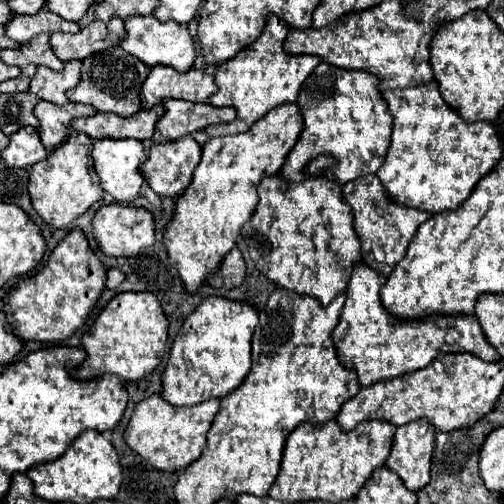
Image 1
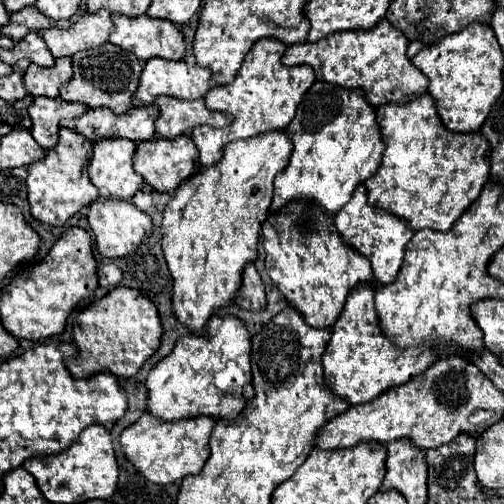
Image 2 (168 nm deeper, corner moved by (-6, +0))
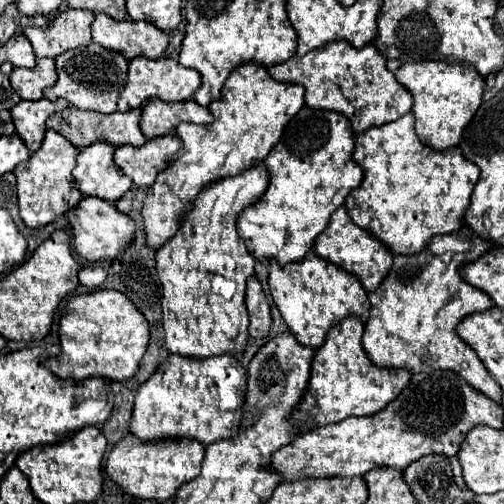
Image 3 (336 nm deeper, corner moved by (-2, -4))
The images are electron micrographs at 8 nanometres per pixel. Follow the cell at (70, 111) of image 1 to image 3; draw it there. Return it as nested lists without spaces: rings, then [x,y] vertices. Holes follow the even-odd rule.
[[[38,99],[38,101],[20,101],[18,105],[14,105],[14,109],[10,111],[10,117],[14,121],[16,133],[18,137],[22,137],[24,145],[30,151],[38,151],[46,133],[46,119],[48,115],[62,111],[68,107],[68,101],[62,99]]]

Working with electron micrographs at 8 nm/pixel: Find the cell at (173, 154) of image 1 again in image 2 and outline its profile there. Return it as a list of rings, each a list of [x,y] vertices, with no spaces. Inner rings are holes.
[[[188,135],[176,139],[154,139],[138,145],[134,155],[134,171],[144,177],[144,181],[156,191],[174,191],[178,185],[188,181],[200,169],[198,149]]]

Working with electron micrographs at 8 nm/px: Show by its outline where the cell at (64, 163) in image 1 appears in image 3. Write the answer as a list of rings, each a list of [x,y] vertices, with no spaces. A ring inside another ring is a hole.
[[[48,129],[42,147],[36,153],[32,153],[28,161],[24,161],[14,169],[20,217],[26,227],[44,227],[78,205],[82,195],[72,177],[76,157],[78,149],[74,149],[74,145],[70,145],[70,141],[66,141],[60,133]]]

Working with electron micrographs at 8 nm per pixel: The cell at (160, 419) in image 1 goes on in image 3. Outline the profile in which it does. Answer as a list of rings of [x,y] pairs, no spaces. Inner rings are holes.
[[[128,433],[112,449],[112,453],[106,461],[106,475],[116,485],[120,485],[124,493],[128,493],[132,497],[166,501],[172,495],[176,495],[180,485],[198,477],[202,457],[204,457],[204,447],[198,441],[166,439],[166,441],[142,443],[142,441],[138,441],[138,437]]]

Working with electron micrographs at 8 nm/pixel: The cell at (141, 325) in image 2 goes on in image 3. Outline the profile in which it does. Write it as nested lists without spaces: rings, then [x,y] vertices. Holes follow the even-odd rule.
[[[96,289],[92,293],[82,293],[70,297],[62,311],[58,323],[60,355],[48,359],[46,367],[62,379],[88,379],[98,375],[108,381],[126,381],[136,373],[146,353],[148,335],[148,321],[120,291]]]

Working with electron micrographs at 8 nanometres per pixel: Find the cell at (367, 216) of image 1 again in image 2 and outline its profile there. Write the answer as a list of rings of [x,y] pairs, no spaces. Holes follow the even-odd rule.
[[[358,185],[358,189],[354,191],[354,197],[342,207],[342,213],[338,213],[338,217],[334,217],[334,223],[336,223],[336,229],[342,233],[344,241],[350,247],[354,247],[356,251],[360,251],[364,257],[370,259],[374,279],[378,283],[388,285],[390,281],[394,281],[394,277],[398,275],[398,269],[402,265],[406,243],[414,237],[414,229],[408,225],[408,221],[370,205],[366,185]]]

